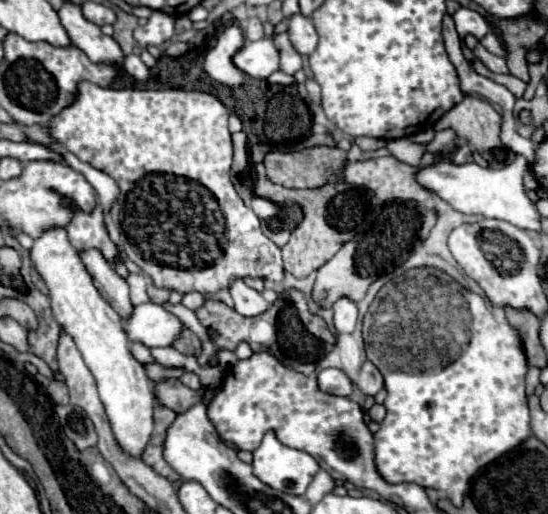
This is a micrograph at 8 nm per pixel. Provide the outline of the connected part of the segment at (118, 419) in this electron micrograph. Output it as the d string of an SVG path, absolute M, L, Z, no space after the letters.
M50 228L40 238L34 240L30 248L30 258L50 290L52 316L60 328L76 342L86 366L98 384L100 400L112 424L112 432L130 456L140 458L144 446L152 434L152 410L154 410L154 384L146 376L144 366L132 356L128 334L124 334L122 318L112 310L112 306L102 298L92 282L80 254L68 242L64 228Z

